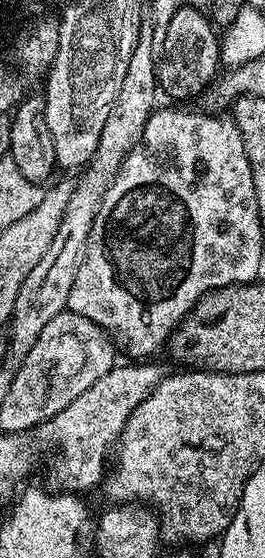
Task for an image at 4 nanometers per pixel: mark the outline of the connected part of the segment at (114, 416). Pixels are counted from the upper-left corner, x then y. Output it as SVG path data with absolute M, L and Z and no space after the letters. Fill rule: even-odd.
M144 360L139 364L123 366L117 364L112 367L98 384L86 388L78 400L70 403L70 408L62 408L58 416L39 427L38 433L52 446L60 446L60 474L77 491L92 490L101 485L106 473L104 457L109 457L110 451L117 445L120 433L124 430L126 420L142 400L152 392L162 377L162 371L151 366L151 361Z

